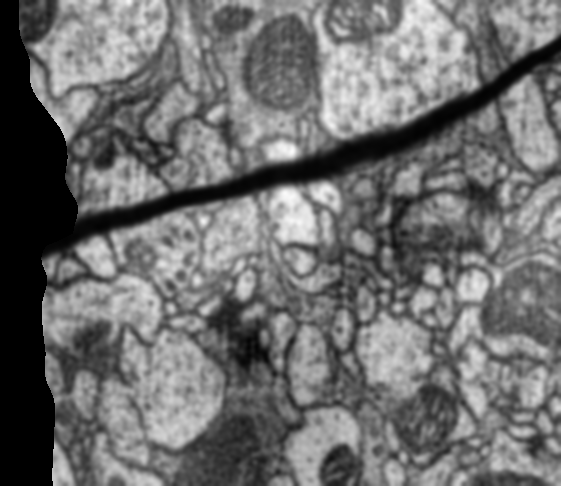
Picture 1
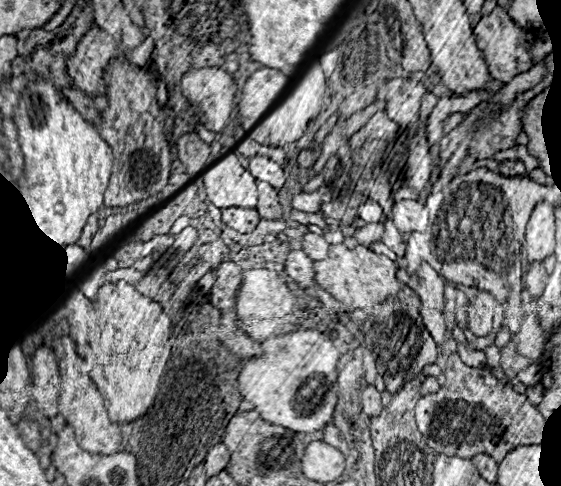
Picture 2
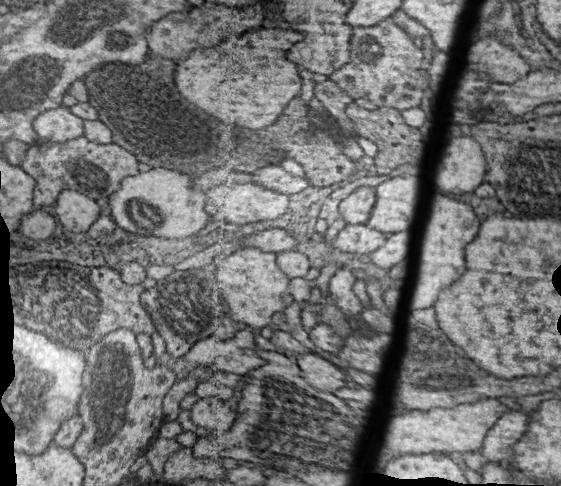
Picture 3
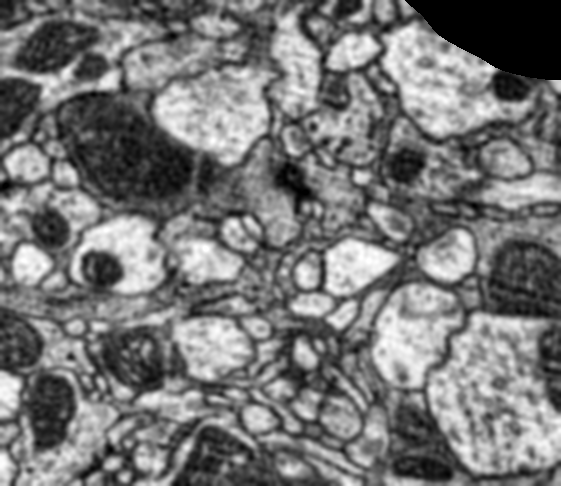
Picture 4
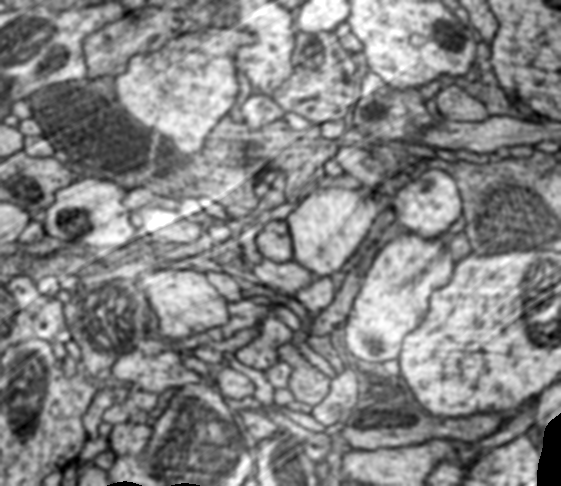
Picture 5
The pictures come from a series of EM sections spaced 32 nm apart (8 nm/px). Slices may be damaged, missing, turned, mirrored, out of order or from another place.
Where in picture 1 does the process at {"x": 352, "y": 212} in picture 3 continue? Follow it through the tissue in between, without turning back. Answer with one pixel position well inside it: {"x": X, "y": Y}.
{"x": 299, "y": 260}

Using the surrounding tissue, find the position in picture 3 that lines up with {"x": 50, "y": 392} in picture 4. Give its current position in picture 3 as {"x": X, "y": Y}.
{"x": 111, "y": 364}

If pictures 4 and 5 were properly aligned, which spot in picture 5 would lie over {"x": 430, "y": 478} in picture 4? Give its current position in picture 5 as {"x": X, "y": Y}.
{"x": 396, "y": 426}

